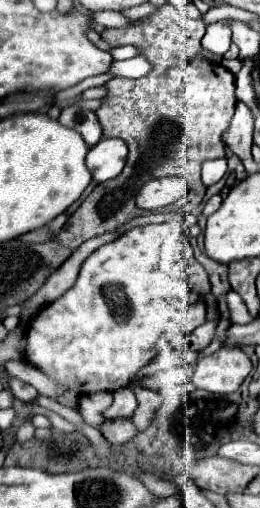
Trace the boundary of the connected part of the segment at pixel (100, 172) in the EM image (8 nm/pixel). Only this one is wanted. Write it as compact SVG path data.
M102 139L86 155L86 167L96 183L104 183L122 173L128 157L128 147L122 139Z

